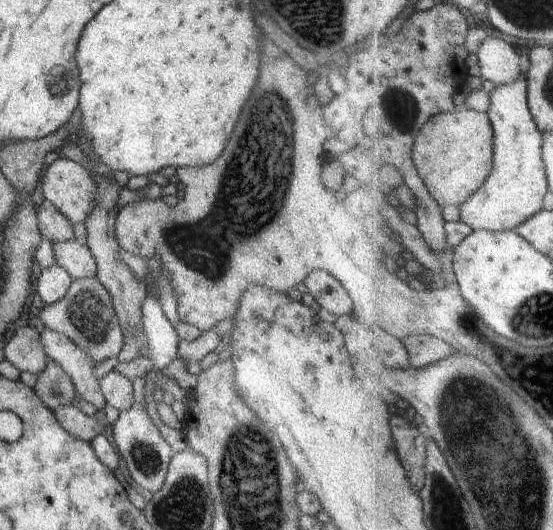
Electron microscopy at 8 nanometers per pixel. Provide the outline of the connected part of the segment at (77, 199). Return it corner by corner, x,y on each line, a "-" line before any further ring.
60,158
42,173
44,198
73,225
84,224
95,207
97,184
82,165

